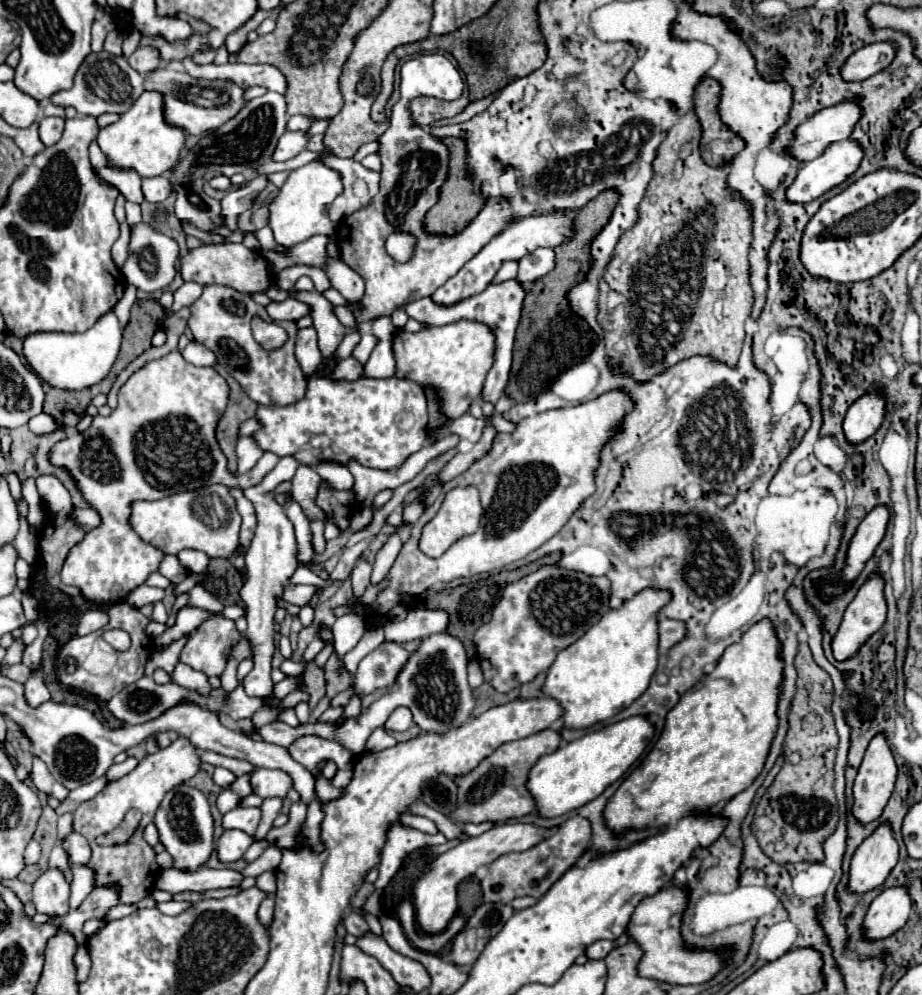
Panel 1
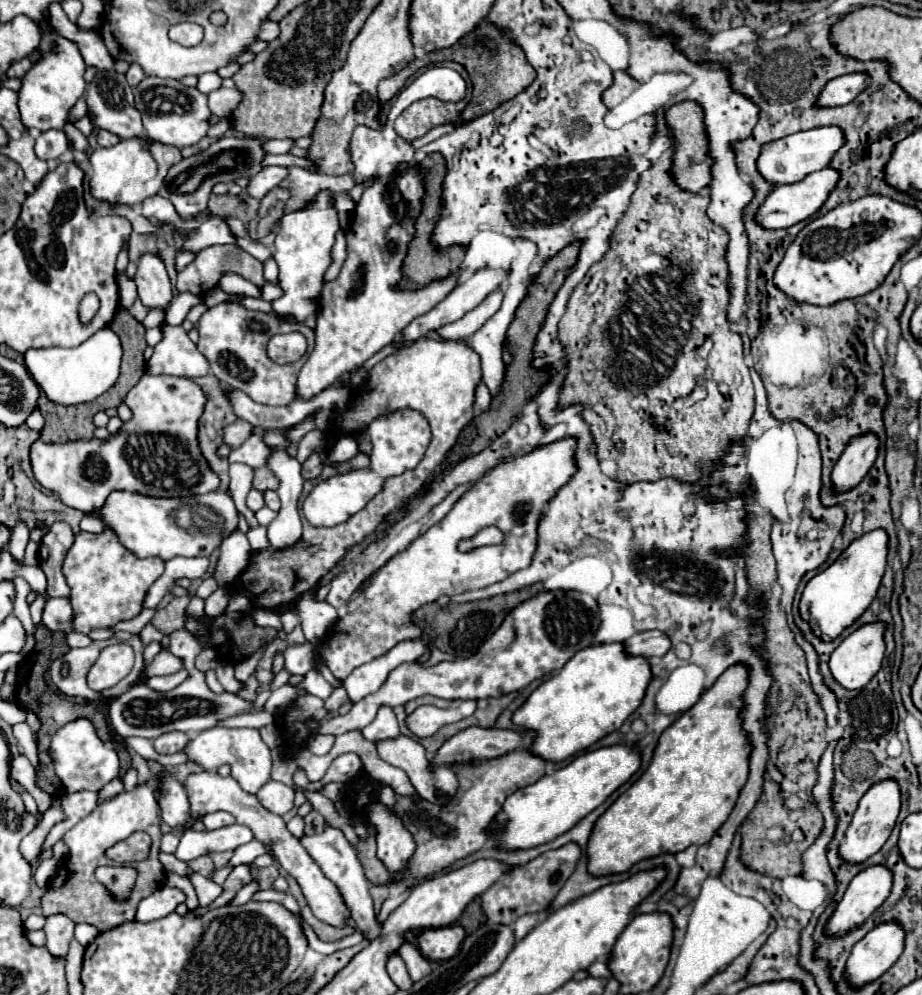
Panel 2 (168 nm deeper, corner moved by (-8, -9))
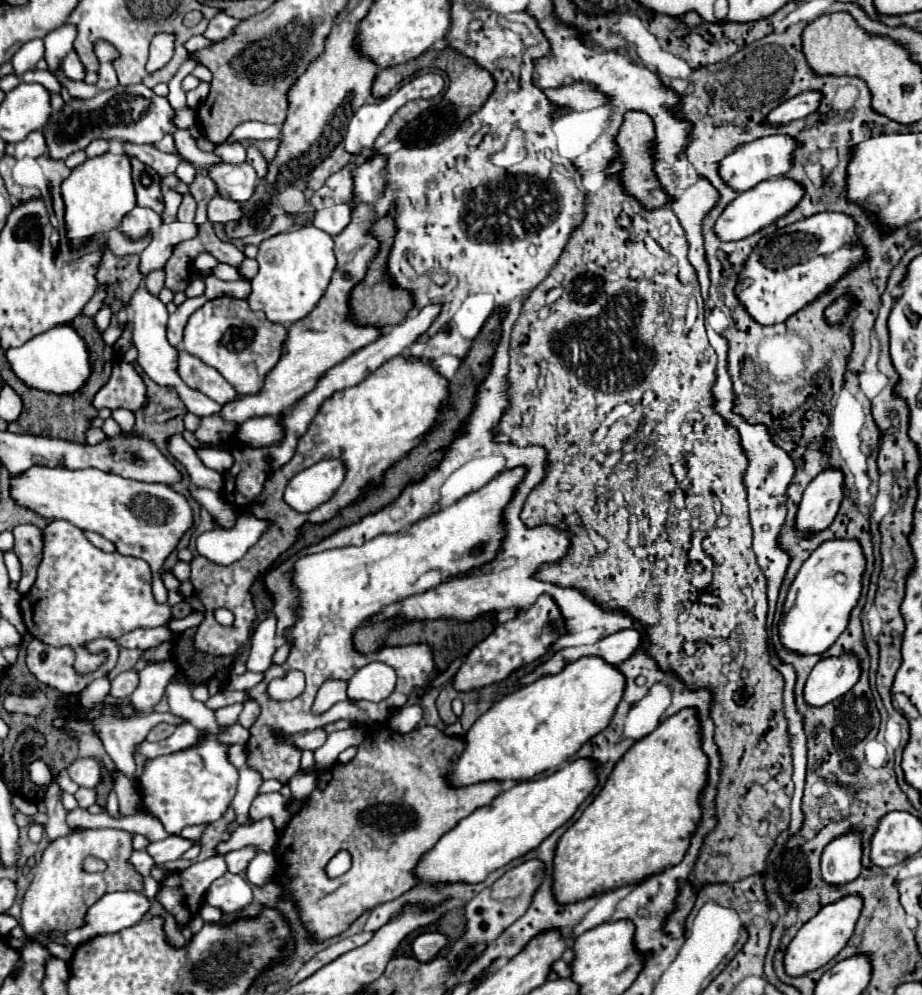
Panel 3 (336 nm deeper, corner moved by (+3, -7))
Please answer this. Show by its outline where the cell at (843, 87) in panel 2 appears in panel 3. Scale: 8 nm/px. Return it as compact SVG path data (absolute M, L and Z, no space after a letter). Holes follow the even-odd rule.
M807 91L807 93L801 93L781 105L777 105L777 109L773 109L767 117L765 117L765 125L769 127L781 127L781 125L787 125L795 119L801 119L801 117L807 117L809 113L815 113L817 107L819 107L819 101L821 101L821 93L815 93L815 91Z

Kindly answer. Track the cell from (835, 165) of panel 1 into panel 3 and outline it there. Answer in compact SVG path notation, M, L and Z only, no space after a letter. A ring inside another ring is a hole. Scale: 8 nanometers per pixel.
M773 177L767 181L761 181L759 185L755 185L749 191L739 193L721 213L721 217L715 221L715 235L729 243L729 241L739 241L745 239L757 231L761 231L763 227L767 227L769 223L781 219L783 215L787 215L803 197L803 187L791 179L785 177Z

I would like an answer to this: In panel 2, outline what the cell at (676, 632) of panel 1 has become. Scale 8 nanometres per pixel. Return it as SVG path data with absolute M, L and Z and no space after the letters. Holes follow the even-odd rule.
M644 631L628 641L624 641L626 651L630 655L644 655L644 657L662 657L670 649L670 639L662 631Z

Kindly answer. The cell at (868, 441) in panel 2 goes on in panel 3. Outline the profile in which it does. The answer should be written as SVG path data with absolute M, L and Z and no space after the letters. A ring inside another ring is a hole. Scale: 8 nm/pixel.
M827 469L819 473L803 493L795 519L795 529L809 539L813 537L813 533L827 529L837 515L841 499L843 473L839 469Z

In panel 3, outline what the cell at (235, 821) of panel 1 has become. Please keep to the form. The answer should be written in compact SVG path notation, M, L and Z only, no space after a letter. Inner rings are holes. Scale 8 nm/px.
M169 835L167 839L163 841L153 841L147 845L147 853L155 859L157 865L161 863L167 863L167 861L175 861L179 859L195 841L187 841L187 839L181 839L177 835Z

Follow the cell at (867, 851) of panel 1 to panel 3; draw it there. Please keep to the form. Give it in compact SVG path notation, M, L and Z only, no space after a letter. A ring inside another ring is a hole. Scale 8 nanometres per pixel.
M849 895L839 899L833 905L823 907L813 919L809 919L799 931L797 935L791 939L785 957L783 957L783 965L785 965L785 973L791 977L801 977L807 975L811 971L817 971L819 967L823 967L825 963L829 963L849 941L849 937L853 935L855 923L859 919L863 901L857 895Z

